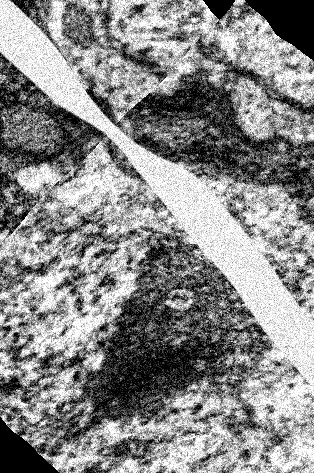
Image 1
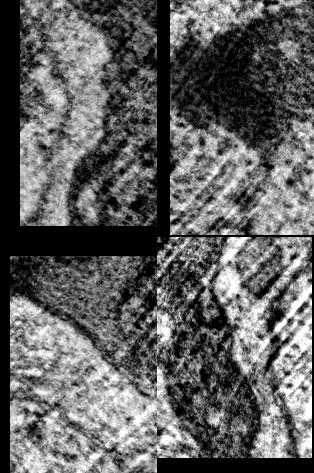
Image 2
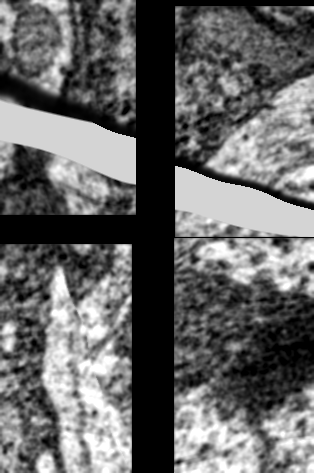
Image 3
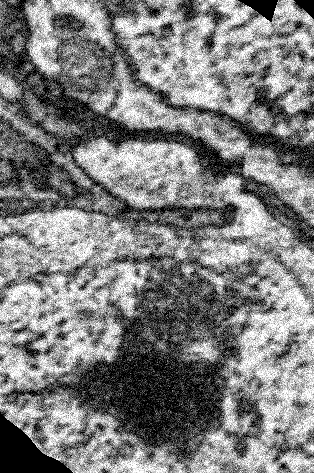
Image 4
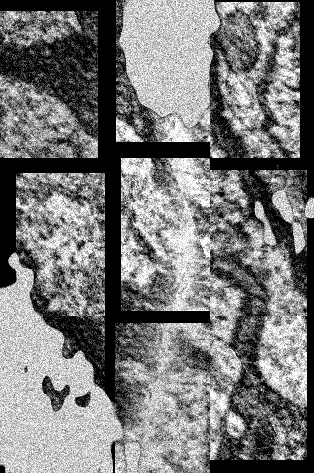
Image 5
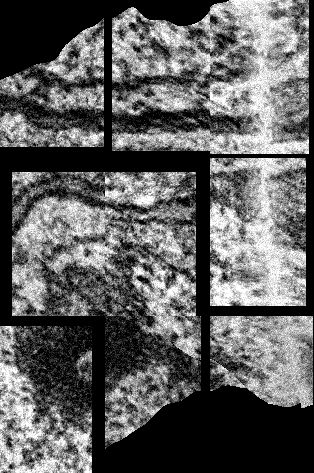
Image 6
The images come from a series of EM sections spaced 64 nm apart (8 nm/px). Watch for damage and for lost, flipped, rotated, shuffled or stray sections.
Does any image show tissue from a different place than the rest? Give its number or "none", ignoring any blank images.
none

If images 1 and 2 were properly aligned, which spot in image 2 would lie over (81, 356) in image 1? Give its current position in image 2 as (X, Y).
(202, 24)

